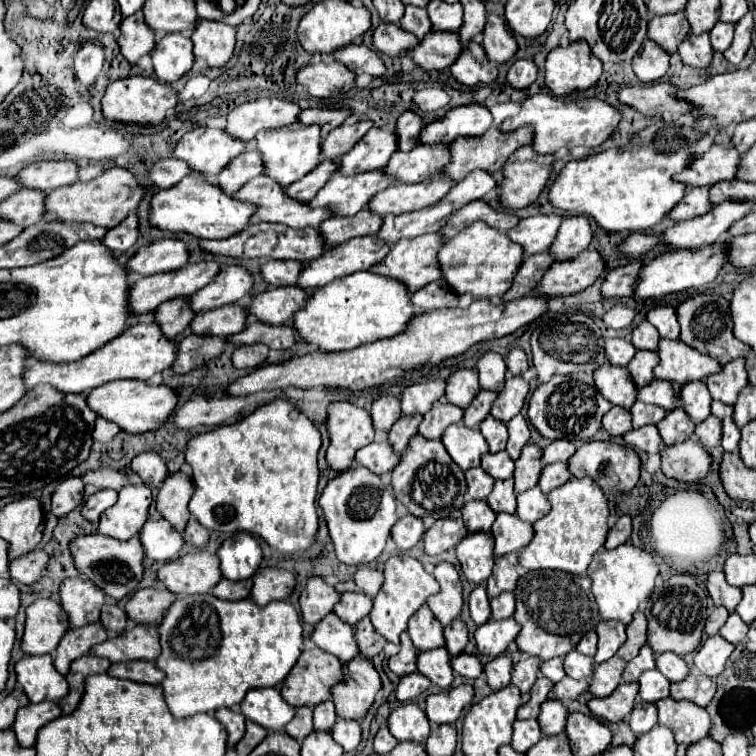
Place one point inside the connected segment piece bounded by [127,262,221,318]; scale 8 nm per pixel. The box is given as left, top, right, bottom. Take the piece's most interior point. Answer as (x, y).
(145, 294)

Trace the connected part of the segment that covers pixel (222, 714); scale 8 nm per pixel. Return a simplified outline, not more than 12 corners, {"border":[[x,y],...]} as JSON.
{"border":[[217,710],[215,718],[227,728],[229,746],[245,734],[245,716]]}

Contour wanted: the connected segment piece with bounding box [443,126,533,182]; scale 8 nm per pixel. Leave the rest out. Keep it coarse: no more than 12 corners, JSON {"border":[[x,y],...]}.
{"border":[[491,126],[481,138],[457,138],[443,174],[463,180],[473,170],[497,174],[533,134],[501,134]]}

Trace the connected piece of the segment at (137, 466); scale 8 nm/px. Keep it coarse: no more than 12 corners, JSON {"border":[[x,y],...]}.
{"border":[[155,452],[135,456],[131,470],[147,486],[167,478],[167,466]]}

